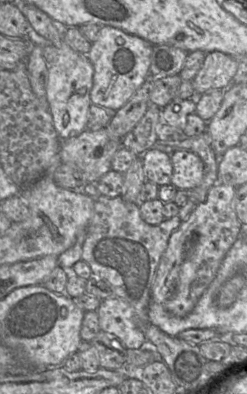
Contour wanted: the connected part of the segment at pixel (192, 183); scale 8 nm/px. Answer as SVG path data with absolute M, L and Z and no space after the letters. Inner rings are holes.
M177 150L170 154L173 167L171 185L177 190L193 190L203 180L204 163L201 158L187 150Z

